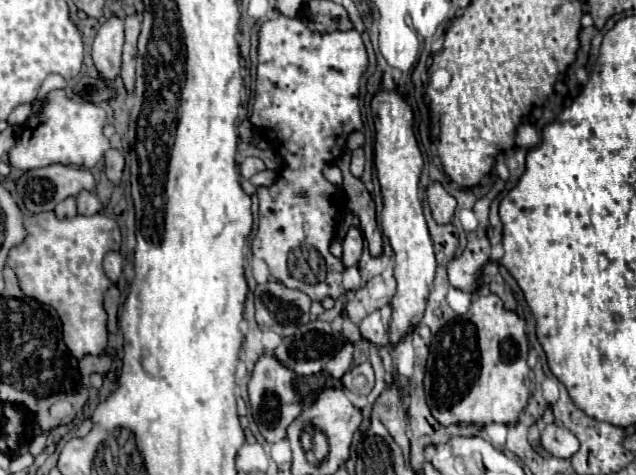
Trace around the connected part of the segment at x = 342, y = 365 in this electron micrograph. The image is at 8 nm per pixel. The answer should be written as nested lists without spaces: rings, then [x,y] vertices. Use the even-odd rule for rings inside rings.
[[[344,345],[344,349],[340,349],[340,353],[336,353],[336,357],[332,357],[332,361],[328,361],[326,371],[334,379],[342,379],[342,375],[350,369],[350,361],[352,361],[352,345]]]

